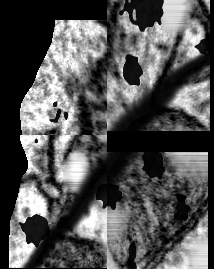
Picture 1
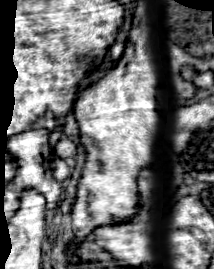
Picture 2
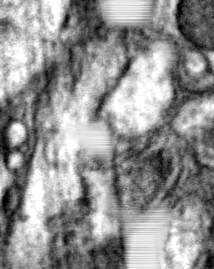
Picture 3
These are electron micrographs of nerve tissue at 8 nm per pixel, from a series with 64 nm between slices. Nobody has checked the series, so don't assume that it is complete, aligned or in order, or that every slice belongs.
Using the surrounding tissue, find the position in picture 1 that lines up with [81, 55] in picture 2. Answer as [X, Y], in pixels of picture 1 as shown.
[80, 80]

